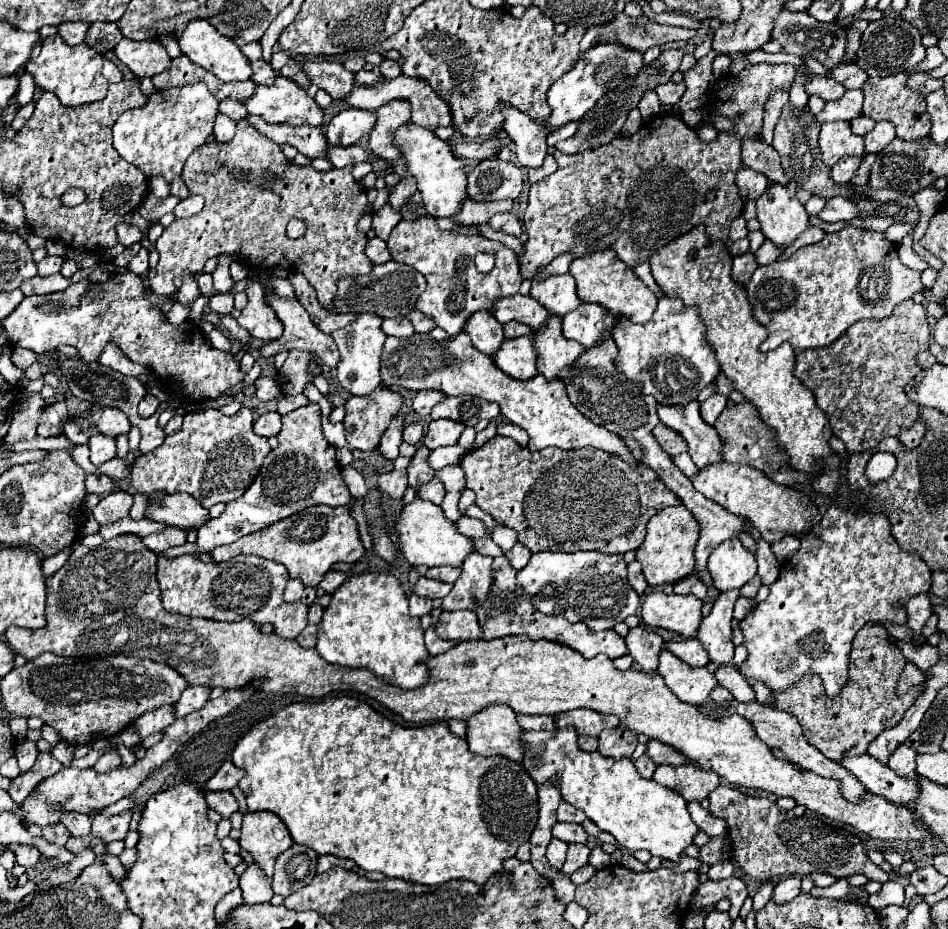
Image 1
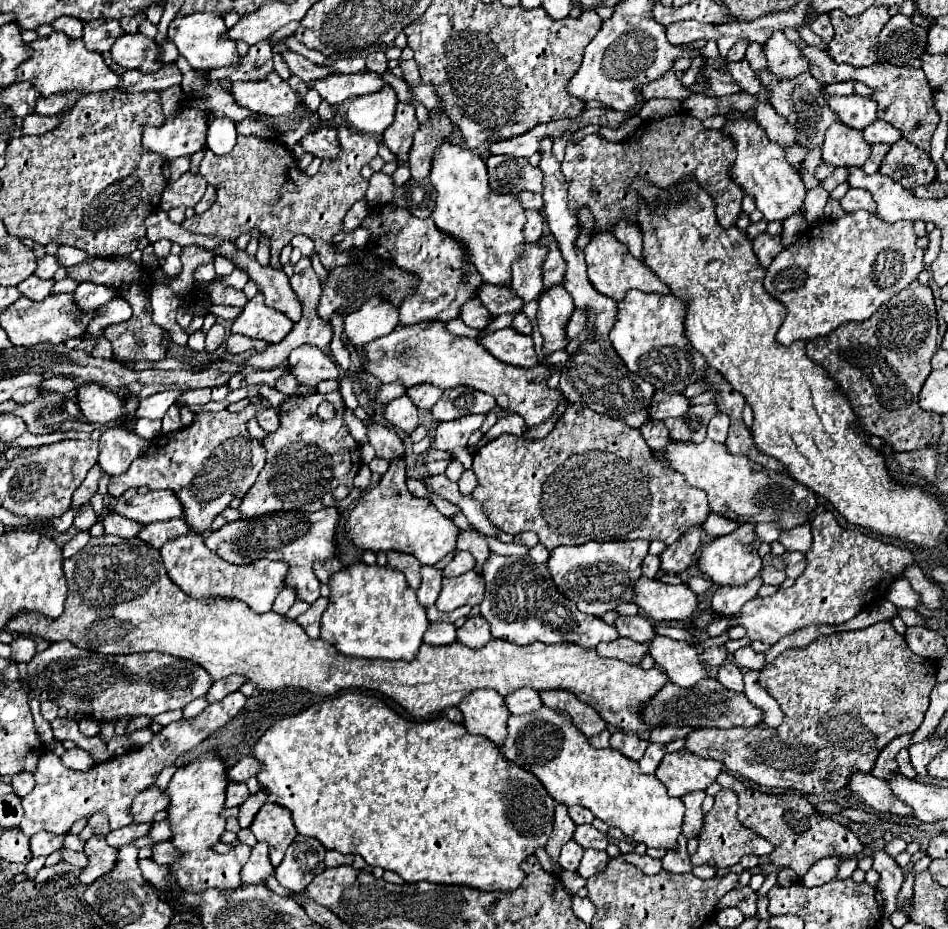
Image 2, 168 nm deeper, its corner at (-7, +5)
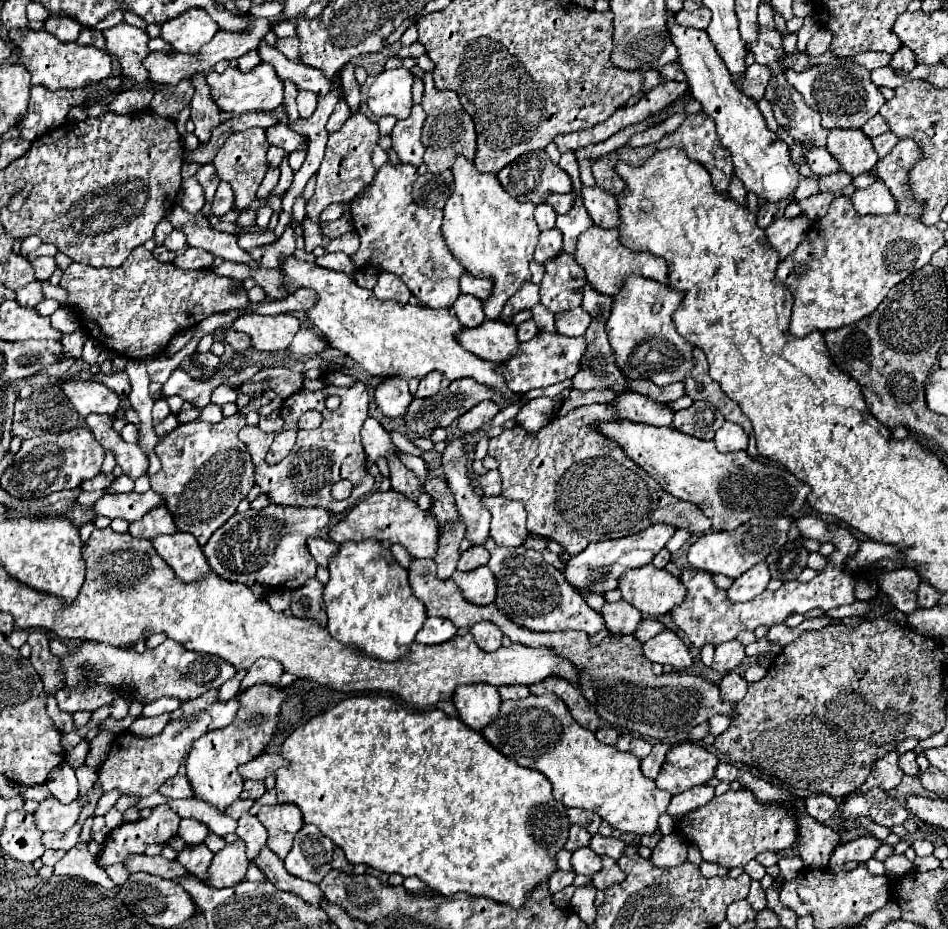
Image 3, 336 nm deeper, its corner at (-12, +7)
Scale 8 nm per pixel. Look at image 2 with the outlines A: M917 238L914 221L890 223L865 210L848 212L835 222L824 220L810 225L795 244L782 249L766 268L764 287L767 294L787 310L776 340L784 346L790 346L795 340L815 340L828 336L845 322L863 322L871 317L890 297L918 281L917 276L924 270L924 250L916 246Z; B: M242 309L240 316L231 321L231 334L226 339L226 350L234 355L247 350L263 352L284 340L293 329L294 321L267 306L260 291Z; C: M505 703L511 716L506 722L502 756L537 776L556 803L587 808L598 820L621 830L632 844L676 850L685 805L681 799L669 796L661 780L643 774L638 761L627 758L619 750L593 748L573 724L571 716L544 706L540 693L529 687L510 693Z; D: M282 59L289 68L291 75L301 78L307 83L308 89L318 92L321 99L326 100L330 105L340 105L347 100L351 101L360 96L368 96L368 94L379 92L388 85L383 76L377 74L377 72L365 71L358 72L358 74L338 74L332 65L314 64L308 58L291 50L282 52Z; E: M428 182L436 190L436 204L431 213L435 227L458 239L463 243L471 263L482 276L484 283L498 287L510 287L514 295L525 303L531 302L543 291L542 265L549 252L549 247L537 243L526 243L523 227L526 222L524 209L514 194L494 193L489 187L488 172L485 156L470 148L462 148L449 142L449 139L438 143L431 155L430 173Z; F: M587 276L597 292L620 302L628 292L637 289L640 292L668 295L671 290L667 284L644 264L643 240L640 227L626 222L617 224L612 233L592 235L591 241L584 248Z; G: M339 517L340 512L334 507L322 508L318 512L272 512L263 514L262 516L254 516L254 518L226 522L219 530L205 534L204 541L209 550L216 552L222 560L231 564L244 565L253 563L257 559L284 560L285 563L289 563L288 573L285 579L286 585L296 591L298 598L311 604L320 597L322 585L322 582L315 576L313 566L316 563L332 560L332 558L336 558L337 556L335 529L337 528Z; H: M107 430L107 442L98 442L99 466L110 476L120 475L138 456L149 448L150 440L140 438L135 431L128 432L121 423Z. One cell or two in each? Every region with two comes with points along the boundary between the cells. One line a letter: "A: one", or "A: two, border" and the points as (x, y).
A: one
B: two, border (231, 333), (261, 339), (272, 344)
C: two, border (543, 707), (523, 715), (511, 715)
D: two, border (337, 74), (323, 76), (320, 79), (308, 80), (306, 82)
E: two, border (525, 242), (520, 254), (511, 263), (510, 286)
F: two, border (611, 233), (632, 255), (643, 262)
G: one
H: one

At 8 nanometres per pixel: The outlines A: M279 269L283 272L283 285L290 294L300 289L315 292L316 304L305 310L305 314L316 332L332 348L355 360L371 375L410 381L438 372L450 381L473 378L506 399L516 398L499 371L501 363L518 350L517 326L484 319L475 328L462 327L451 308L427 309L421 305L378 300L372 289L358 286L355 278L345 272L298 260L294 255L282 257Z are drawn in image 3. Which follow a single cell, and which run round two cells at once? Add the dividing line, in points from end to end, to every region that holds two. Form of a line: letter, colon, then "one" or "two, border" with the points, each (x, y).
A: two, border (463, 327), (454, 338), (475, 355), (500, 364)

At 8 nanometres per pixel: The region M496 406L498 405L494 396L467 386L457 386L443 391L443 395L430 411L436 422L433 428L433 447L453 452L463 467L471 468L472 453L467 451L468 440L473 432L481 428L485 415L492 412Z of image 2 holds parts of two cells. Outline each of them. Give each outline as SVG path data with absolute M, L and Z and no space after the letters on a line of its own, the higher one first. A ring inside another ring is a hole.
M457 386L443 391L443 395L430 412L438 424L467 415L486 415L496 406L498 405L495 397L491 394L467 386Z
M467 415L456 420L438 422L433 428L433 447L453 452L465 468L472 467L472 453L467 451L468 440L481 428L485 415Z

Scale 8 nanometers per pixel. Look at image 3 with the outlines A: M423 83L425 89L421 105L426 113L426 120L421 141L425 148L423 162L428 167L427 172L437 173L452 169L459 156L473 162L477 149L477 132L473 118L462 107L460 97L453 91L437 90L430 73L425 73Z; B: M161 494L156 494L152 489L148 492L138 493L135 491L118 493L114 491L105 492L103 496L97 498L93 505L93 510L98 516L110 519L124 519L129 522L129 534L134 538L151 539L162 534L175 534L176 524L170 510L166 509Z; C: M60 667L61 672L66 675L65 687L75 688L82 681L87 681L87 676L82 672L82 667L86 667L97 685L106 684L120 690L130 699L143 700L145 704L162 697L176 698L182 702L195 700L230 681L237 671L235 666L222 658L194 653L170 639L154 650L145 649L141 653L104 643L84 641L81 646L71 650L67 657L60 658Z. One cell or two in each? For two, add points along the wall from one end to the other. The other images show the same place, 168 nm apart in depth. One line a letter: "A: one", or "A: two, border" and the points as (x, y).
A: one
B: two, border (162, 505), (150, 509), (140, 518), (129, 523)
C: one

